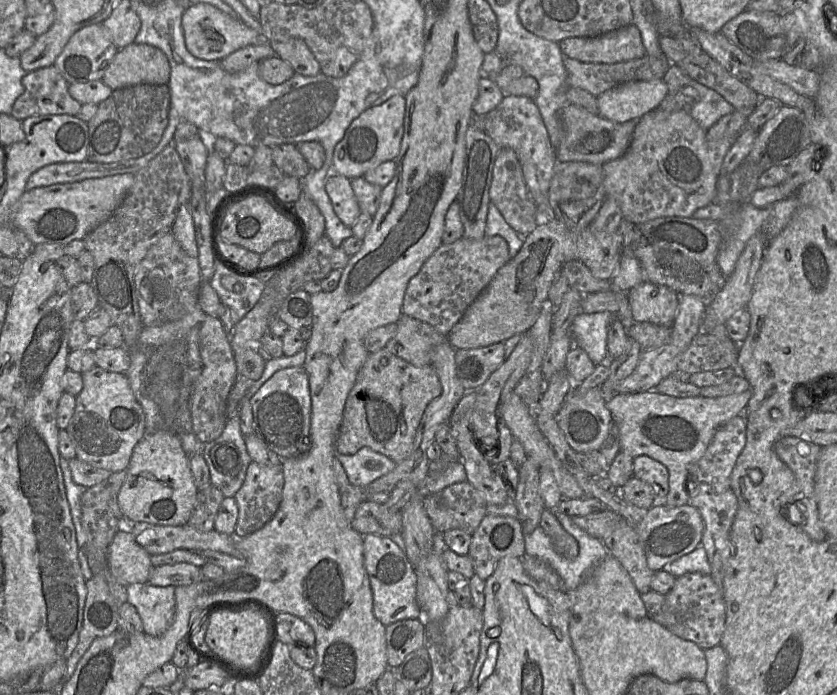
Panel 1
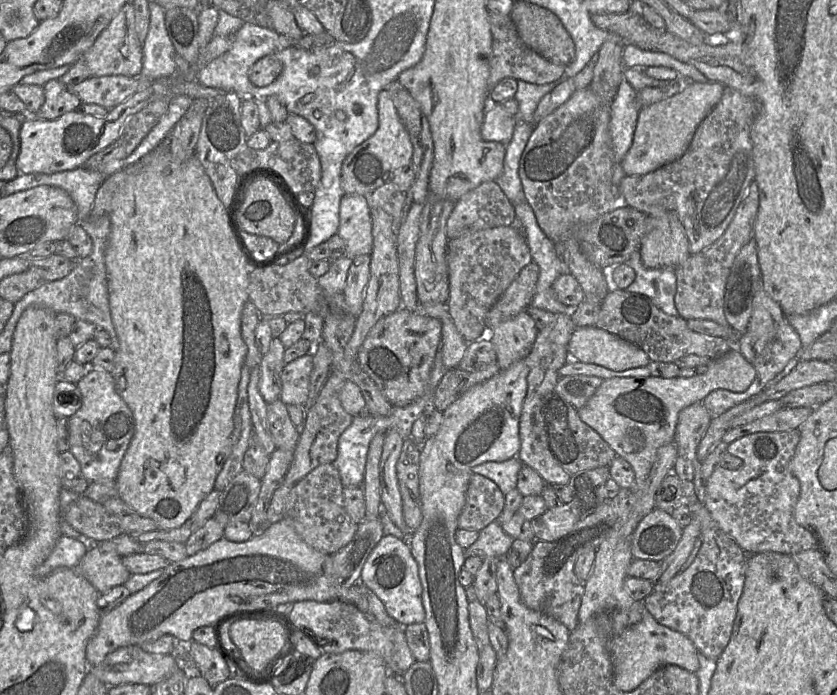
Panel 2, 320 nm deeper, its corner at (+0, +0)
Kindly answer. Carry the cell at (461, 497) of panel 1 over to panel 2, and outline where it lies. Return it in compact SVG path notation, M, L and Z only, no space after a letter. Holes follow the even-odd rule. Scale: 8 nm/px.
M472 473L458 528L481 531L499 519L504 506L505 494L498 485L485 476Z

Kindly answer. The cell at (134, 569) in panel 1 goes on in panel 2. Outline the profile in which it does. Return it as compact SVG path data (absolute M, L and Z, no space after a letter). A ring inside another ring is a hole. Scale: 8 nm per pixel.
M95 543L85 553L77 570L99 593L109 591L117 585L123 585L131 573L124 565L122 557L115 552L103 551Z

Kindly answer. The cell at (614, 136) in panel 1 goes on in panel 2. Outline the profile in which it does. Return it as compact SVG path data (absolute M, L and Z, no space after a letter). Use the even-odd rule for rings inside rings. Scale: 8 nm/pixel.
M714 81L687 82L679 93L642 107L638 112L632 145L619 163L625 176L648 174L680 159L687 151L699 124L720 101L724 88L723 84Z

